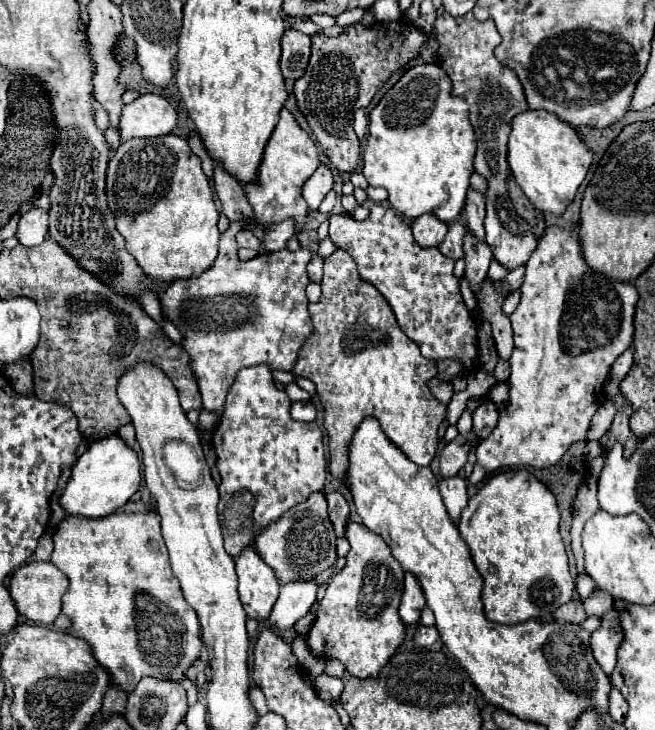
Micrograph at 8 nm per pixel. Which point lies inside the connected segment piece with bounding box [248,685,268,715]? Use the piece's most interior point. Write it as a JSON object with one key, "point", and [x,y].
{"point":[256,696]}

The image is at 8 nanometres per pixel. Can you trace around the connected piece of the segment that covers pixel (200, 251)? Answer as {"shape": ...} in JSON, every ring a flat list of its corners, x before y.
{"shape":[[170,133,154,139,130,139,114,151,106,179,108,205,114,209,116,227,126,239,126,249,134,255,142,271,154,281,176,281,206,271,218,255,218,211,208,177,188,141]]}

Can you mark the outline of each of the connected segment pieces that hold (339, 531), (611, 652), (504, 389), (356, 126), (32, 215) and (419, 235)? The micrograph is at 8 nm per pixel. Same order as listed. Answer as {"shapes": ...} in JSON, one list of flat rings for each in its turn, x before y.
{"shapes":[[[332,491,332,493,326,493,324,495,326,501,328,501,328,515,330,515,330,521,334,525,334,531,338,537,344,537,344,527,346,527,346,521,348,521,348,501,344,499,342,493,338,491]],[[612,609,602,617,600,629,596,629,590,637,590,647,592,647,594,659,598,661,598,665,602,665,602,669,608,675,616,667,616,651,618,651,620,643,622,643,622,631,618,625,618,615]],[[498,383,498,385,494,385,488,397,496,403,498,409,504,409,506,403,508,403,508,383]],[[360,108,354,114,354,124,353,124,353,129,360,140,367,133,367,126,368,126,368,119,365,110]],[[32,209,24,213,16,227,16,239,24,247,36,247,48,233,48,211]],[[420,215,412,221,412,235,420,247,438,247,448,233,448,223,434,219,434,215]]]}

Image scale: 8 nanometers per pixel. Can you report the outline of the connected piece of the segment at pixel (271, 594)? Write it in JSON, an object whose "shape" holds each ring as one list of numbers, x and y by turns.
{"shape":[[254,545,242,549,236,557,236,573,240,601,244,603,246,615,256,621,268,619,280,585,274,571,258,557]]}

